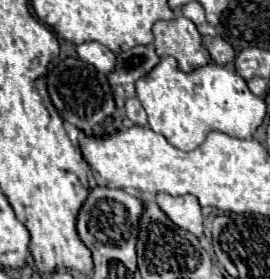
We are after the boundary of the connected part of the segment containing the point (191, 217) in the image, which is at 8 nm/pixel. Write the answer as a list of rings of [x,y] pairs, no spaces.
[[[158,195],[156,203],[160,209],[168,215],[168,219],[178,225],[184,231],[190,231],[198,239],[202,237],[202,211],[200,203],[194,195],[182,195],[182,197],[172,197],[172,195]]]

